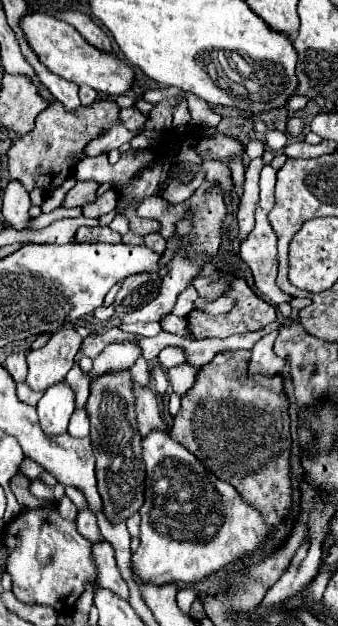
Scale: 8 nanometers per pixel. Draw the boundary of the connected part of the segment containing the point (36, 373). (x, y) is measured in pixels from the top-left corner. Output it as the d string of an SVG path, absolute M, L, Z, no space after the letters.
M62 328L44 348L28 352L28 384L32 390L46 390L48 386L62 382L68 370L74 366L74 356L80 350L82 338L74 328Z

